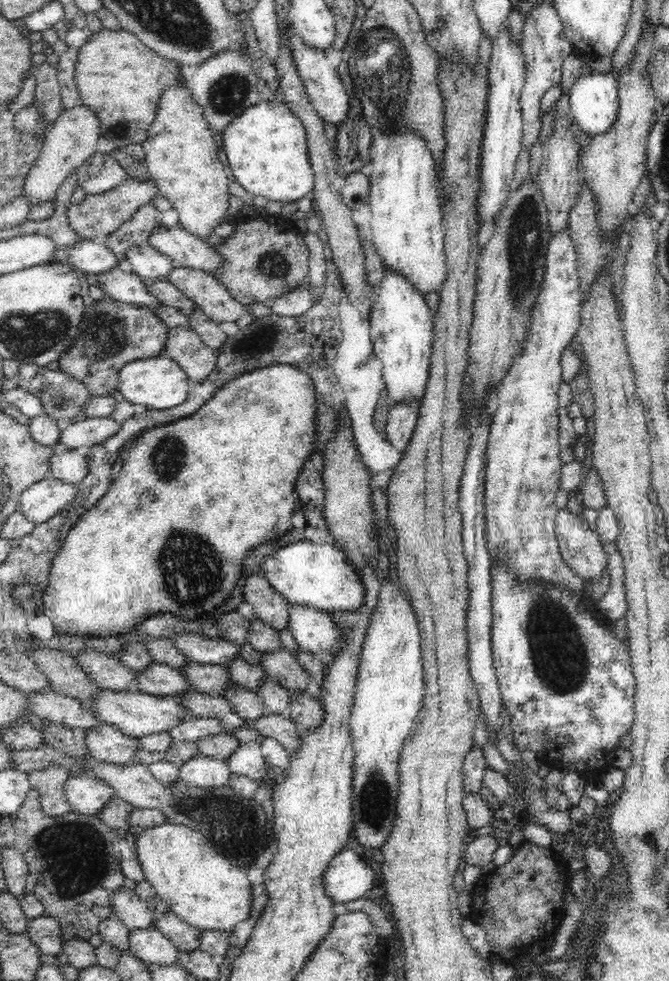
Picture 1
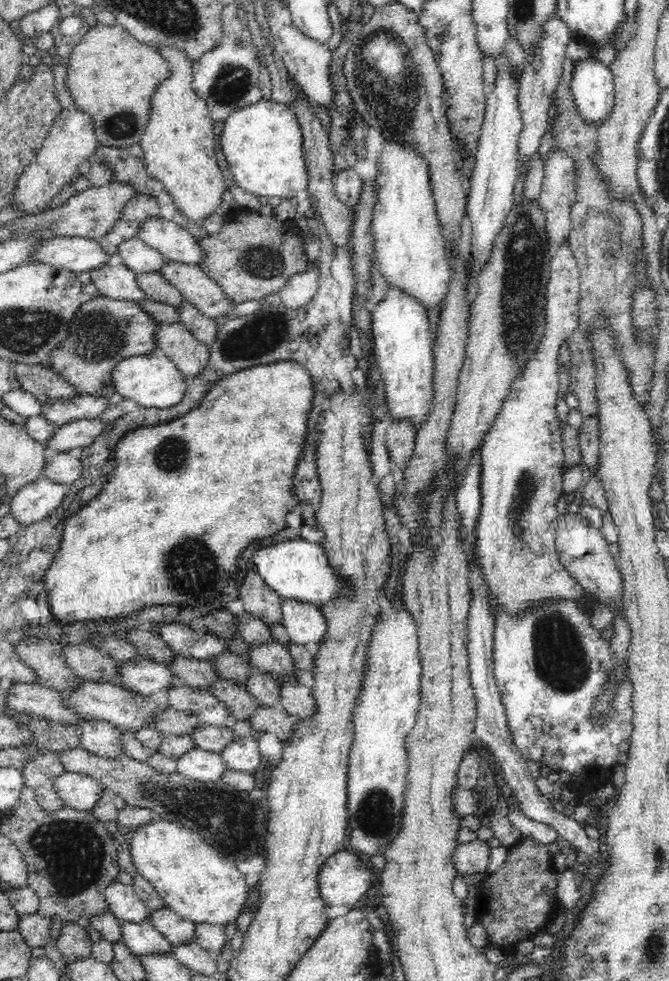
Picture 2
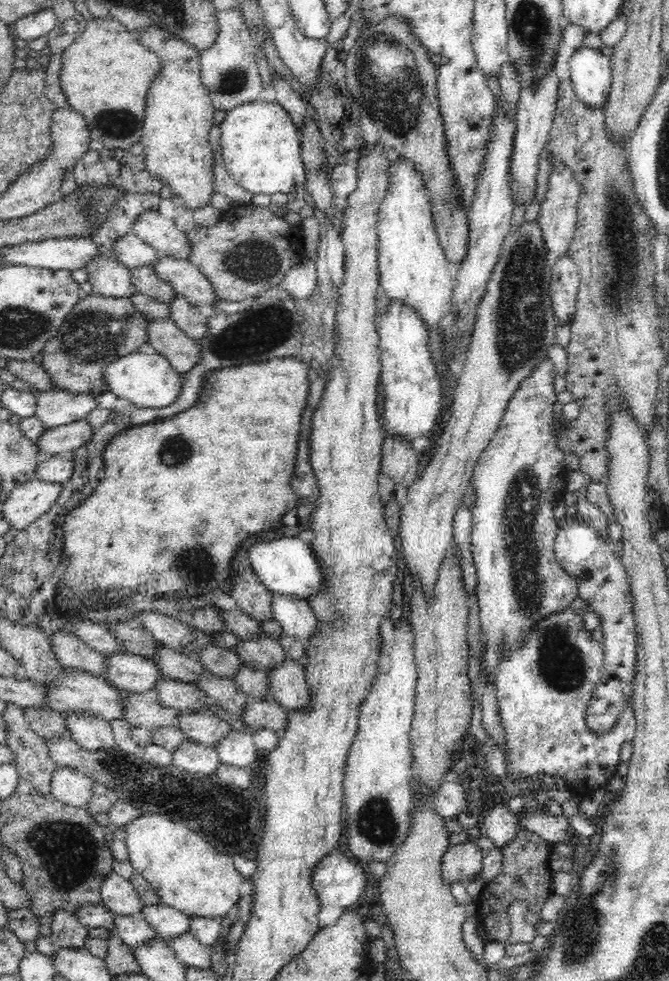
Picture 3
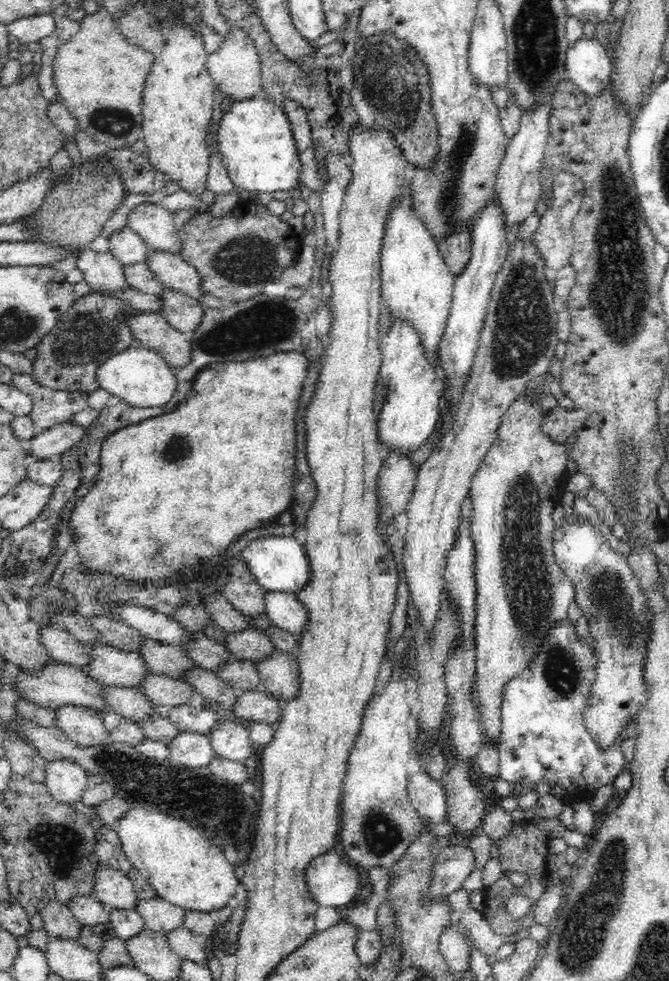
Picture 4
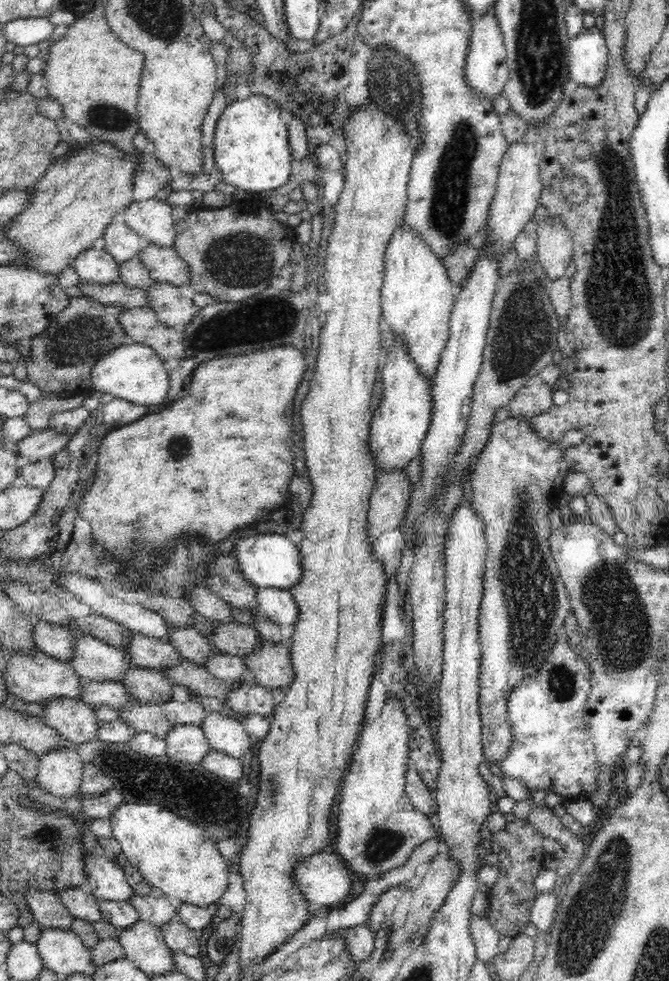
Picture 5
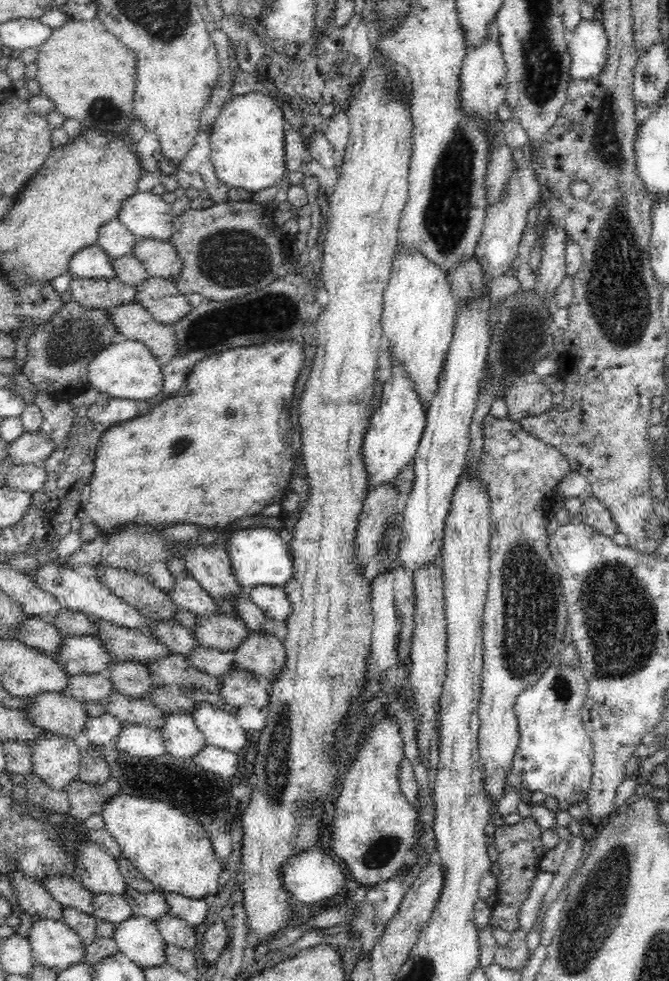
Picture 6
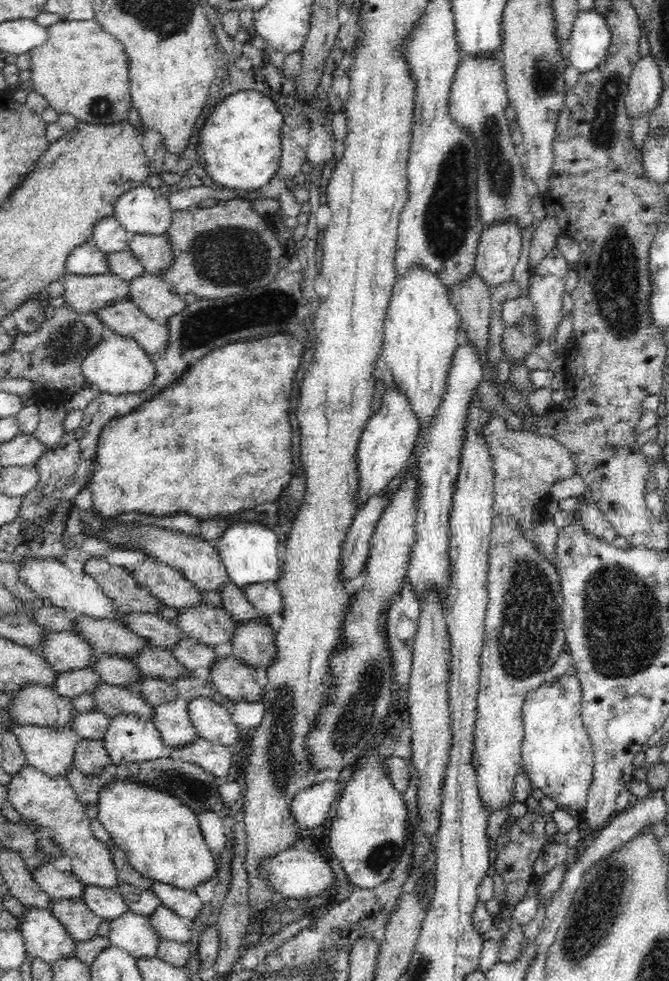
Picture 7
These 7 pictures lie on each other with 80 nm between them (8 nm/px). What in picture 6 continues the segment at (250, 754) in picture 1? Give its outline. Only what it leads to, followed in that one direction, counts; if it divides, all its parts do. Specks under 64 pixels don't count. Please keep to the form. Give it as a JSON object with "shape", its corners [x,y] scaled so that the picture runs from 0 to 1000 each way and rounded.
{"shape":[[[311,716],[293,717],[288,733],[309,758],[356,769],[371,755],[371,747],[356,739],[348,724],[323,722]]]}

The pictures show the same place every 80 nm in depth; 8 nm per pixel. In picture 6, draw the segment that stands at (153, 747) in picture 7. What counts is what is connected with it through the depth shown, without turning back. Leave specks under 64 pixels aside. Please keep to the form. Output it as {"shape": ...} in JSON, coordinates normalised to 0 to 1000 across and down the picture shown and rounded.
{"shape":[[[185,739],[182,748],[169,754],[164,762],[176,762],[176,766],[188,767],[208,773],[232,773],[250,769],[244,751],[238,744],[229,744],[221,740]]]}

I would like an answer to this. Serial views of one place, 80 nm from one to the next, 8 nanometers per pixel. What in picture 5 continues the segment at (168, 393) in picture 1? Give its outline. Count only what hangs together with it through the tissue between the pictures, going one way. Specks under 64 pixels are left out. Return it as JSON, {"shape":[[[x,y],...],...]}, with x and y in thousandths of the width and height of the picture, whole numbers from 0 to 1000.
{"shape":[[[184,349],[173,356],[154,361],[136,377],[139,397],[172,406],[182,406],[202,413],[236,414],[254,398],[253,379],[242,373],[244,367],[223,353]]]}

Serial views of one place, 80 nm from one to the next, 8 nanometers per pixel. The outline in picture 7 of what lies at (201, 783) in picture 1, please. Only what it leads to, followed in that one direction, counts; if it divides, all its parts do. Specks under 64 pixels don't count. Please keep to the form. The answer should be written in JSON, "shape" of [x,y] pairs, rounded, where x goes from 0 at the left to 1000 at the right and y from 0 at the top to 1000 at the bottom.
{"shape":[[[260,713],[229,720],[226,736],[239,747],[250,766],[269,765],[299,752],[284,735],[278,713]]]}

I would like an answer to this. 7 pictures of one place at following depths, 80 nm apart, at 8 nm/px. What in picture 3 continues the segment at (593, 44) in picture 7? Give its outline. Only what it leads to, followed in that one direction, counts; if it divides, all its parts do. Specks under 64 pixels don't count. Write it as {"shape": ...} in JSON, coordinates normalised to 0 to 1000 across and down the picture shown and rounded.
{"shape":[[[867,47],[851,61],[849,74],[862,102],[879,111],[906,110],[915,86],[913,59],[898,51]]]}

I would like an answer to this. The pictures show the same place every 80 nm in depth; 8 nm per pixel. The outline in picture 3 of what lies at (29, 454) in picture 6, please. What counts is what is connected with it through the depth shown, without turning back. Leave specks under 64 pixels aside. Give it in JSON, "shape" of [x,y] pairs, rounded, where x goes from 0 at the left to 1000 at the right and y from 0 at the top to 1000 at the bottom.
{"shape":[[[127,428],[69,437],[60,446],[55,446],[55,458],[78,466],[99,459],[112,460],[136,448],[139,438]]]}

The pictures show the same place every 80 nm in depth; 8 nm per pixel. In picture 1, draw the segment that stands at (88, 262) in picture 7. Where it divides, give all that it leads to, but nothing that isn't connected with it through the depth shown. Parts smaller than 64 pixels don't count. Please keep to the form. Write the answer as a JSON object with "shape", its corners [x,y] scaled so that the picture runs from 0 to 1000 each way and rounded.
{"shape":[[[173,270],[164,277],[146,279],[146,293],[155,297],[158,304],[208,314],[236,316],[242,310],[218,295],[215,285],[203,279],[191,279]]]}

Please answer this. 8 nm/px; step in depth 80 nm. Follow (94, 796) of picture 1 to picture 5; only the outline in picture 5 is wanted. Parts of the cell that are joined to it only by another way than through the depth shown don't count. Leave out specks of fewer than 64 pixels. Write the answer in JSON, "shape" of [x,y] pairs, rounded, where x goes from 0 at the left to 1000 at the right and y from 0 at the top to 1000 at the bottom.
{"shape":[[[78,765],[60,772],[55,799],[90,813],[114,811],[121,805],[127,781],[112,765]]]}

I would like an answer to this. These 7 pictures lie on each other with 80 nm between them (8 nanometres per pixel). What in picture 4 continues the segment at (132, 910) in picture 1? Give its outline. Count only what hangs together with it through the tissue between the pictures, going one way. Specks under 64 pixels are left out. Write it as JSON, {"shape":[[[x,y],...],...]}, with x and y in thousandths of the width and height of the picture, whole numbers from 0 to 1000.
{"shape":[[[164,881],[145,887],[138,913],[167,927],[203,927],[208,917],[197,899]]]}

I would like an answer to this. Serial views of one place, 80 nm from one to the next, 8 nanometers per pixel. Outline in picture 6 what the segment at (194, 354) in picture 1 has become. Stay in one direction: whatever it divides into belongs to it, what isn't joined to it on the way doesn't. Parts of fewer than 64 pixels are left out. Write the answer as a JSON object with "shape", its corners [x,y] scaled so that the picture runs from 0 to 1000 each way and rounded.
{"shape":[[[208,309],[170,313],[163,318],[179,346],[211,349],[233,364],[265,363],[260,332],[233,328]]]}

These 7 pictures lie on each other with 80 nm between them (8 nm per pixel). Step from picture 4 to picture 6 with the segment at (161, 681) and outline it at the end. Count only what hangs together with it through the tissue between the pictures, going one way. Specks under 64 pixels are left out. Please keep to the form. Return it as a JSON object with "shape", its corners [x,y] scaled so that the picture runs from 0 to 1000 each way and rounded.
{"shape":[[[173,674],[160,681],[158,690],[167,694],[173,703],[200,712],[218,710],[238,692],[214,677]]]}

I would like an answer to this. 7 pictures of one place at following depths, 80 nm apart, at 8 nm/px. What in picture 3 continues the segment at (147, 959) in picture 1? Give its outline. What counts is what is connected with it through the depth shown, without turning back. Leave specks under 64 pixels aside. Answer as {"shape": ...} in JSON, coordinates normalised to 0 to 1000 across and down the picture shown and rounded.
{"shape":[[[211,930],[199,932],[197,935],[173,934],[170,942],[170,952],[199,967],[235,955]]]}

